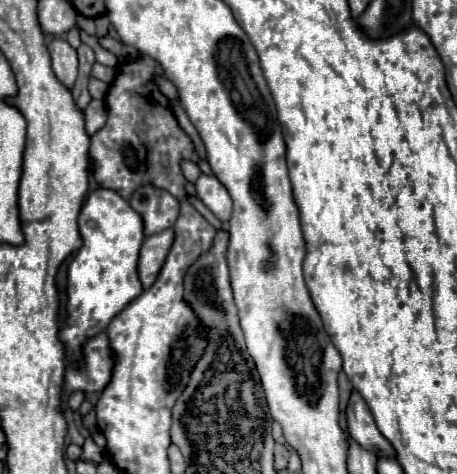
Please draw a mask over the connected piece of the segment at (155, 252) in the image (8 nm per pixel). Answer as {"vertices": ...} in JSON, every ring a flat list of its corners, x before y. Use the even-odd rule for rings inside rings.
{"vertices":[[173,227,145,239,145,243,141,247,141,257,139,257,139,277,141,277,143,289,149,289,153,285,153,281,157,279,173,241,175,241]]}

